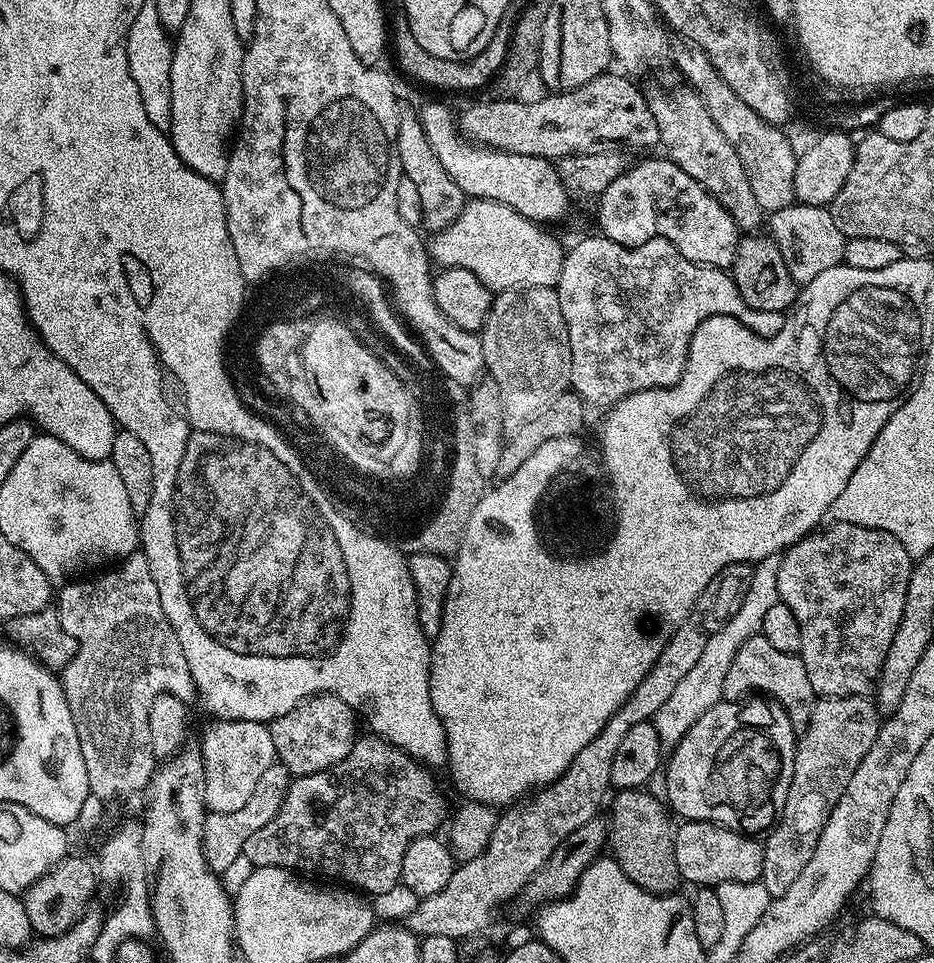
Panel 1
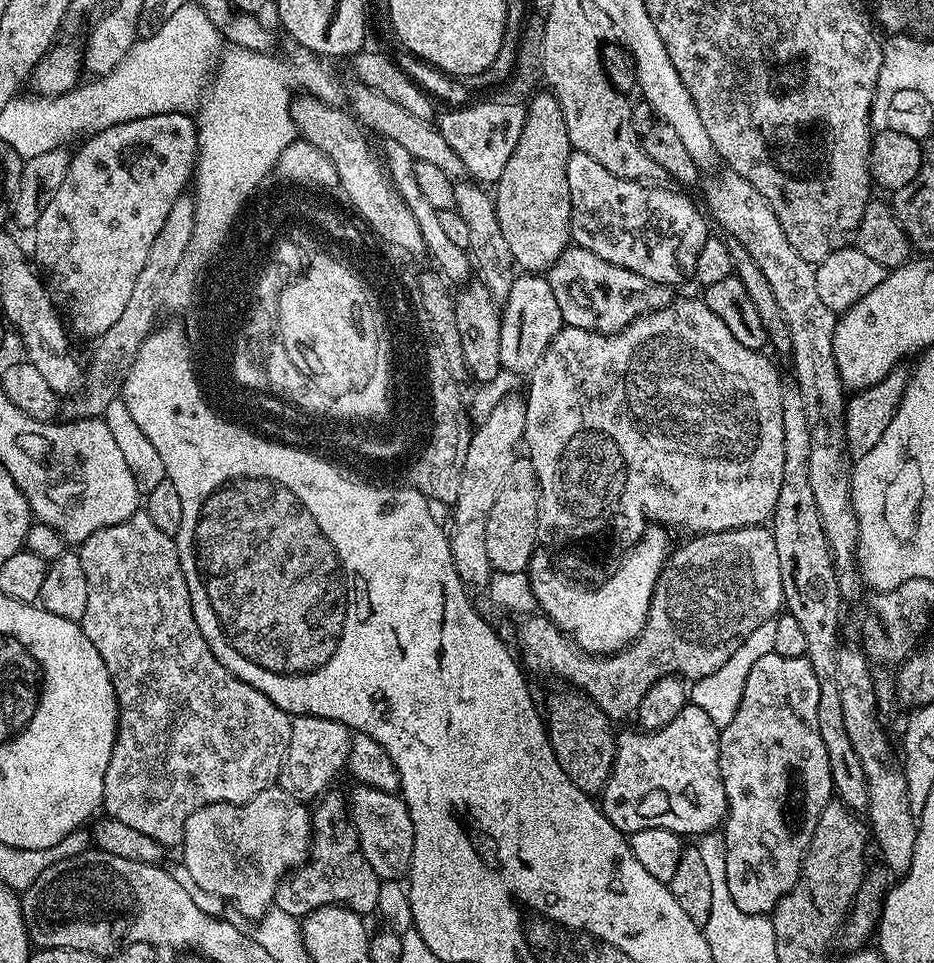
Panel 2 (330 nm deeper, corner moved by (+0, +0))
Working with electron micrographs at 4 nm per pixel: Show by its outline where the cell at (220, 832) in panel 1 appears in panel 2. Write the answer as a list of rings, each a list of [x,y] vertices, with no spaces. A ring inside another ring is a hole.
[[[309,715],[295,717],[290,726],[290,742],[286,746],[280,767],[278,786],[293,800],[315,801],[321,794],[329,791],[328,783],[339,772],[345,771],[352,737],[353,733],[349,728],[337,720]]]

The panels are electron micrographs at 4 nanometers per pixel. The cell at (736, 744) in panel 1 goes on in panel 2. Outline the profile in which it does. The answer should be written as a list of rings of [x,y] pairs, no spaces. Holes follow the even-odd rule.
[[[691,702],[680,711],[678,718],[656,732],[635,730],[620,732],[616,737],[616,757],[612,772],[598,796],[602,815],[617,832],[631,834],[647,828],[665,828],[679,832],[681,837],[699,838],[706,832],[717,831],[728,814],[728,799],[720,773],[720,729],[710,722],[706,710],[698,710]]]

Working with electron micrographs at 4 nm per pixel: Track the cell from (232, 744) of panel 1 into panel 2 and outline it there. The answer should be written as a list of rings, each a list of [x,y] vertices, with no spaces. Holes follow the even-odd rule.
[[[137,510],[126,522],[118,522],[114,526],[106,526],[84,543],[79,545],[78,555],[82,562],[82,571],[86,574],[86,614],[78,622],[83,628],[86,638],[98,650],[102,662],[112,679],[116,695],[117,729],[114,750],[111,751],[110,764],[103,776],[103,811],[118,822],[126,822],[126,826],[134,826],[134,830],[142,830],[142,834],[153,836],[166,848],[181,845],[184,838],[186,818],[198,808],[207,804],[245,804],[253,800],[262,790],[273,787],[280,775],[280,767],[286,754],[286,746],[290,742],[290,726],[293,717],[289,716],[266,694],[254,690],[246,682],[242,682],[210,650],[210,646],[202,638],[202,630],[198,630],[198,622],[194,622],[194,610],[190,606],[190,590],[186,590],[186,578],[182,574],[182,566],[178,558],[178,550],[173,537],[167,536],[154,522],[150,522],[147,511]]]

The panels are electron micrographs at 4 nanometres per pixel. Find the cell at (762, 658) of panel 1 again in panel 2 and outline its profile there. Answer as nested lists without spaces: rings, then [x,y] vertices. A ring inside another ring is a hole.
[[[771,652],[766,654],[766,658],[758,658],[758,662],[754,662],[754,667],[746,677],[746,690],[742,690],[742,702],[738,702],[738,714],[734,714],[734,722],[720,729],[720,773],[728,799],[728,814],[724,818],[722,831],[726,842],[726,880],[730,886],[730,898],[734,898],[734,906],[746,914],[770,914],[775,910],[776,903],[798,882],[800,869],[804,867],[808,847],[818,826],[818,818],[834,796],[826,746],[822,743],[822,734],[818,734],[818,678],[814,678],[814,666],[810,666],[807,656],[788,658]]]

